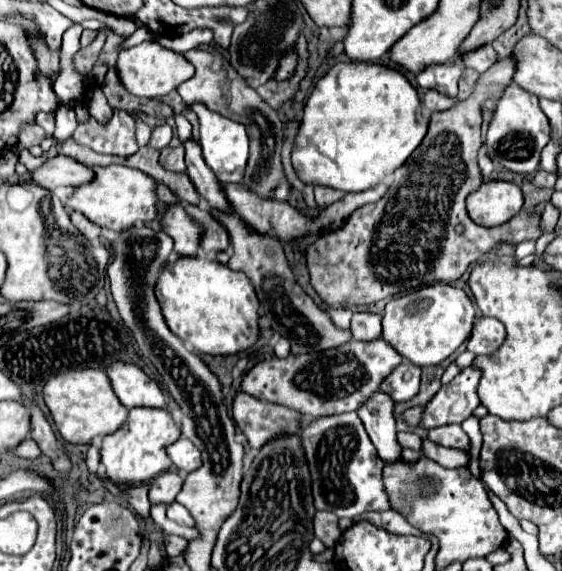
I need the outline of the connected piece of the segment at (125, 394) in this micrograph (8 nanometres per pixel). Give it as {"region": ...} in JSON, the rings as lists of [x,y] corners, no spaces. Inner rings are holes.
{"region":[[[110,363],[106,375],[120,403],[132,407],[164,407],[164,395],[156,381],[152,381],[140,367],[132,363]]]}

